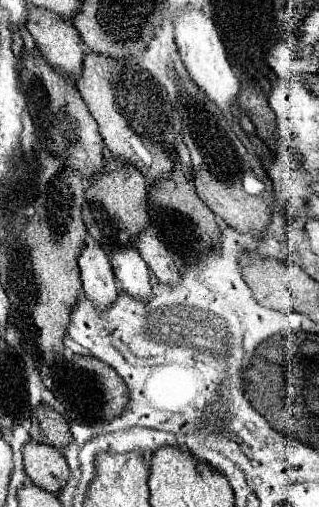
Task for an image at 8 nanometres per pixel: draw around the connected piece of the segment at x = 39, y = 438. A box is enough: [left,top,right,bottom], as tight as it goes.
[30,406,74,450]

